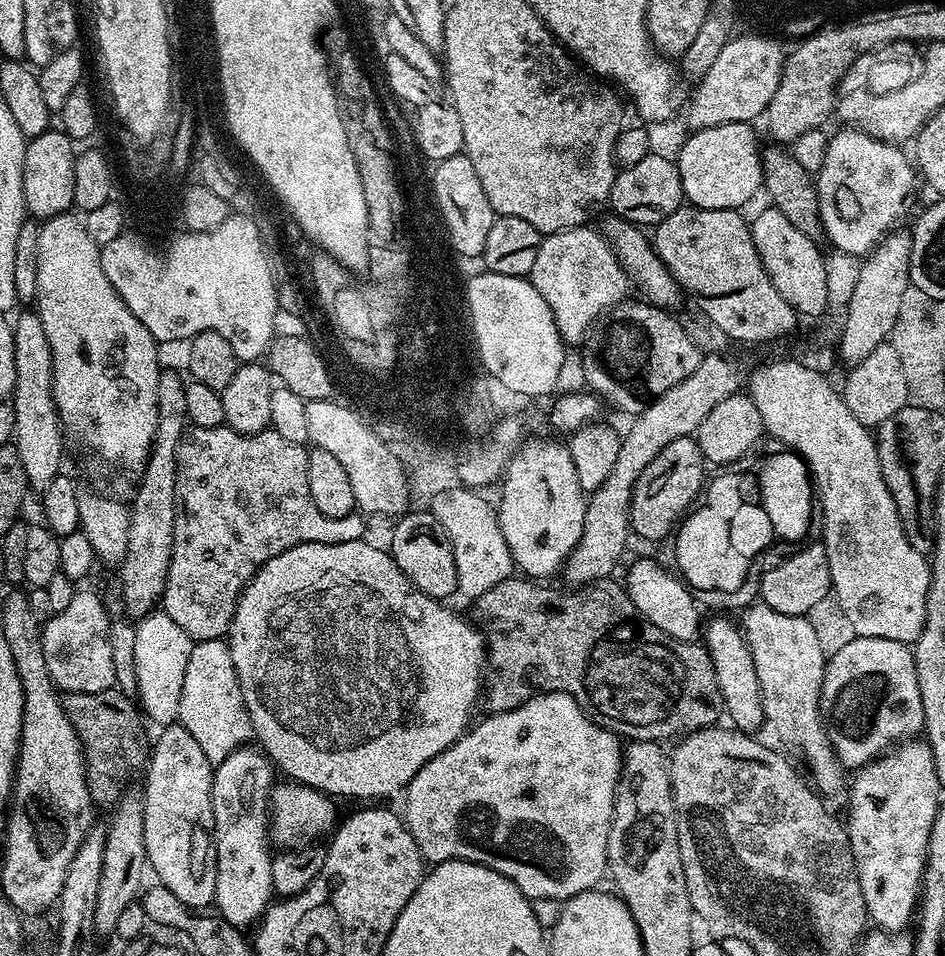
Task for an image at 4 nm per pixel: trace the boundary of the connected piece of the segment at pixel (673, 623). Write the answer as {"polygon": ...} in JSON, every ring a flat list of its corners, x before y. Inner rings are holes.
{"polygon":[[636,560,628,568,626,579,628,597,644,619,650,621,658,630,662,630,675,640,695,641,702,632,700,608,692,597,689,585,679,575,667,572,656,560]]}

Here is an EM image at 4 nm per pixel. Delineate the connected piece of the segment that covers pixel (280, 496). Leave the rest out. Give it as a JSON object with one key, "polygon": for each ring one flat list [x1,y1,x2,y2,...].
{"polygon":[[221,426,218,428,193,428,189,427,178,446,176,455,176,517,174,518,174,542,173,554,170,558,168,580,162,595,162,610,170,616,188,634,193,641,221,639,227,637,228,630,232,626,232,615,236,609,236,604,240,601,244,587,252,581,256,571,263,566,267,560,290,550,299,544,341,544,342,542,354,542,365,539,364,520,360,514,344,516,340,520,326,518,314,506,310,498,310,482,306,482,306,466,308,465,309,449,298,442,286,442,282,434,265,430,255,432,252,436,247,436,241,432,236,432,233,428]]}

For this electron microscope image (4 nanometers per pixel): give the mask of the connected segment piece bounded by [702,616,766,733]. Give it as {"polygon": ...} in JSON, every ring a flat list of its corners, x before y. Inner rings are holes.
{"polygon":[[716,616,707,621,702,632,702,643,708,649,710,658,714,662,714,674,718,678,720,702,726,716,739,731,751,733,752,728,764,728,766,721,762,710,762,694,758,686,758,670,754,670,754,658,744,640,744,633,740,631,739,623,735,619,727,620,724,616]]}

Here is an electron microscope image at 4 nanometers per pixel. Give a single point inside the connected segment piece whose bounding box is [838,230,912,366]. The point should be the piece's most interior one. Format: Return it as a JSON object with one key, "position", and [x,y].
{"position":[883,278]}

